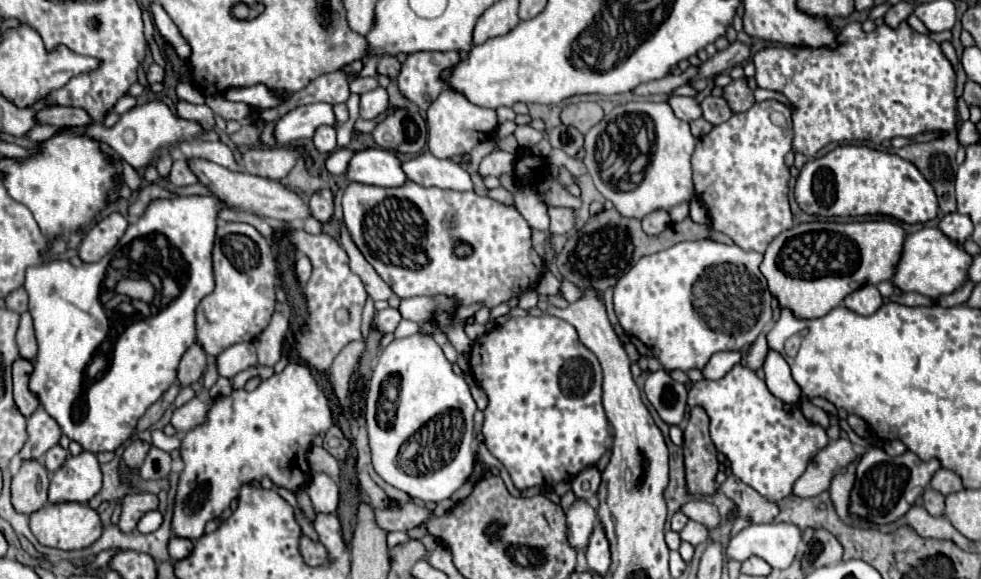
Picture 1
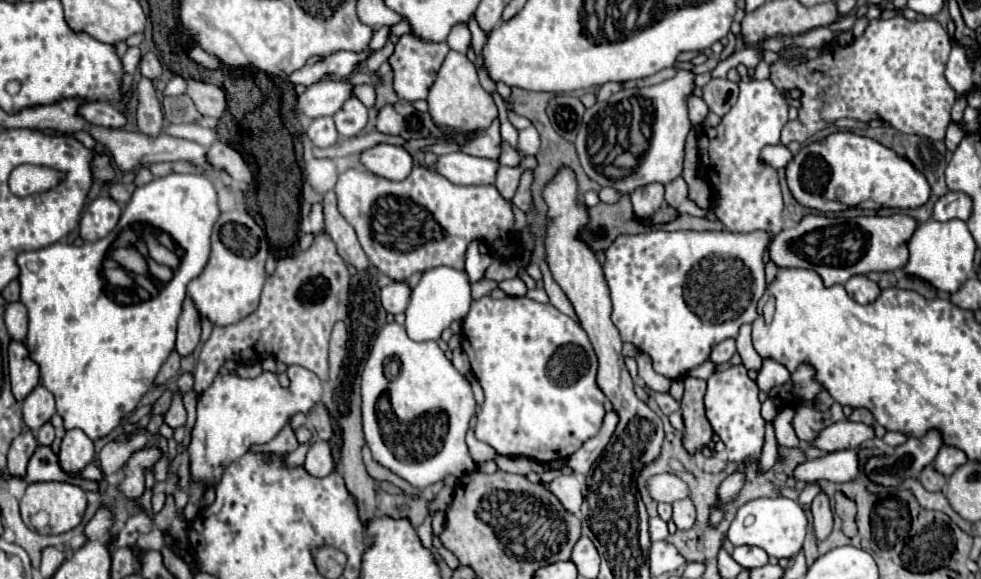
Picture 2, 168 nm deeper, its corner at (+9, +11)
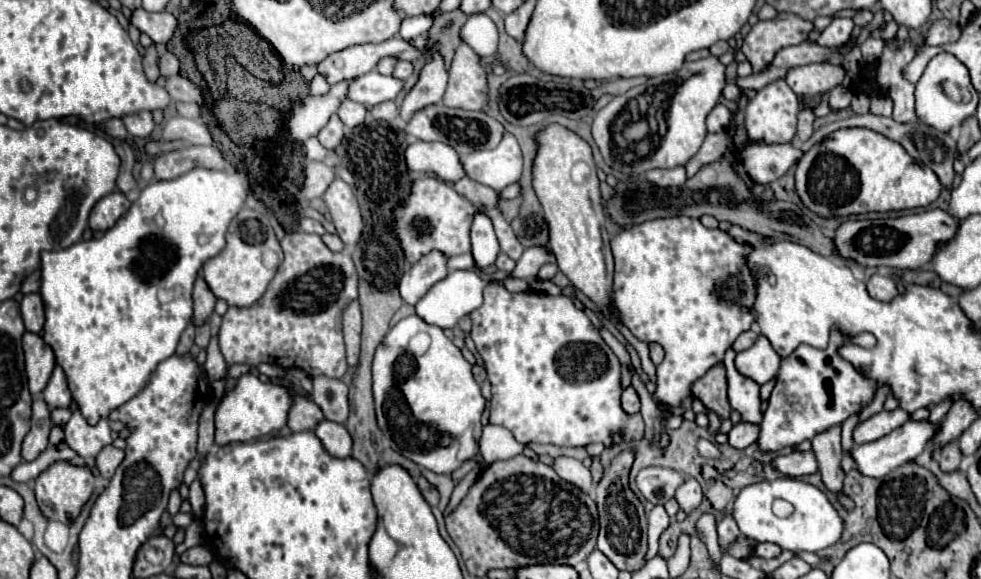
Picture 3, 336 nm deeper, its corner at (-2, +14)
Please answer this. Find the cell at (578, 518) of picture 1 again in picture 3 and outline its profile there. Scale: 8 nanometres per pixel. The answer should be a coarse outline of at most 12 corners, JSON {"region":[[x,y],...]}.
{"region":[[567,456],[553,458],[553,470],[581,490],[591,490],[591,472]]}

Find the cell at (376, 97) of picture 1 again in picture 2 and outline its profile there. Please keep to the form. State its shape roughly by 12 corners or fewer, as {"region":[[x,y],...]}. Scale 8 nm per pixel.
{"region":[[350,97],[334,115],[344,137],[358,135],[368,119],[368,109]]}

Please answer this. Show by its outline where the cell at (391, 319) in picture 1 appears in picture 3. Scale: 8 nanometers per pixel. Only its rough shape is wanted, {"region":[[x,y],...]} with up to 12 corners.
{"region":[[431,250],[399,282],[401,298],[417,304],[449,274],[447,254]]}

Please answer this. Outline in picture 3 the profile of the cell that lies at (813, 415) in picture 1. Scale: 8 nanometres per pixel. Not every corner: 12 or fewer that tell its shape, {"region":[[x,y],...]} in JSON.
{"region":[[841,426],[817,434],[813,454],[823,482],[839,494],[851,510],[853,502],[841,496]]}

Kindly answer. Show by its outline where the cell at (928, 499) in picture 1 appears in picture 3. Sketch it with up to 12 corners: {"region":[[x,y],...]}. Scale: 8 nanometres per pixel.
{"region":[[955,442],[935,452],[941,470],[951,472],[959,468],[961,452]]}

